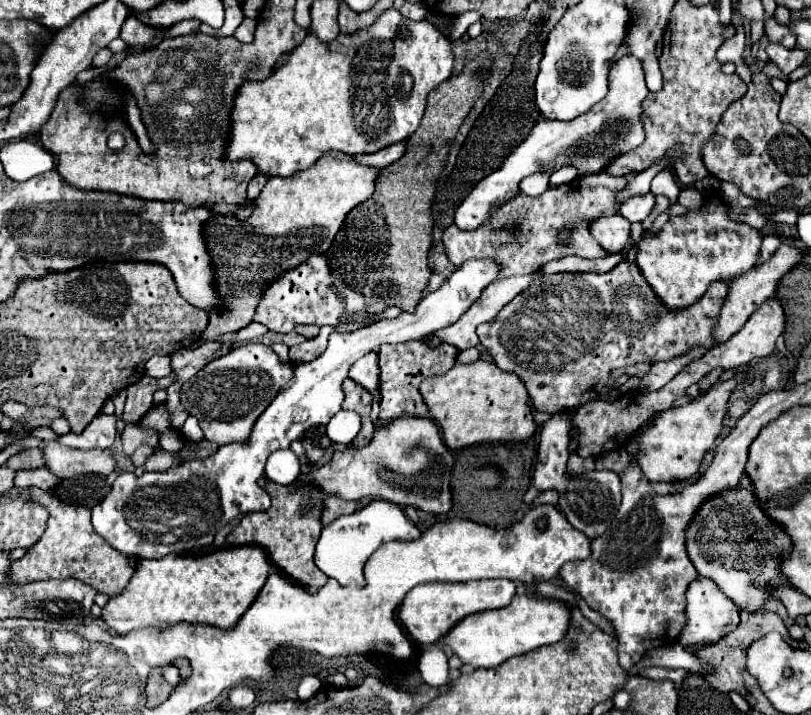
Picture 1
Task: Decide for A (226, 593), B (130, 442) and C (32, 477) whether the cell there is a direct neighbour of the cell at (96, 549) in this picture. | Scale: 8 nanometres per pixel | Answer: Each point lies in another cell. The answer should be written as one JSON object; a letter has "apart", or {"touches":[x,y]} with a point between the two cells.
{"A":{"touches":[128,582]},"B":"apart","C":{"touches":[41,488]}}

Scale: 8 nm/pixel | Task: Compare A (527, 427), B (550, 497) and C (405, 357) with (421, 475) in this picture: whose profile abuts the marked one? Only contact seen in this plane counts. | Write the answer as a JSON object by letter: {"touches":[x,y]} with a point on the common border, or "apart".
{"A":{"touches":[439,434]},"B":"apart","C":{"touches":[402,417]}}

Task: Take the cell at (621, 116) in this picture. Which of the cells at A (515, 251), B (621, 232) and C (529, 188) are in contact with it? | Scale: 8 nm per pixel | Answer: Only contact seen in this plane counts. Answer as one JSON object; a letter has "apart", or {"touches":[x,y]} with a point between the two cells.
{"A":{"touches":[489,215]},"B":"apart","C":{"touches":[529,176]}}

